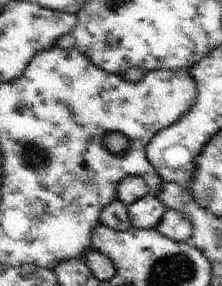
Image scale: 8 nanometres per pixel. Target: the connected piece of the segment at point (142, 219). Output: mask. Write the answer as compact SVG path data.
M151 192L128 206L128 217L133 227L155 229L168 208Z

